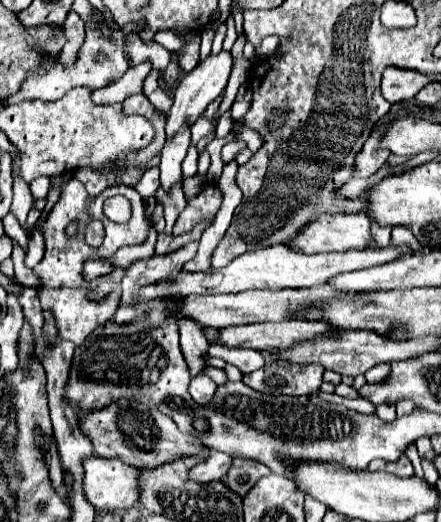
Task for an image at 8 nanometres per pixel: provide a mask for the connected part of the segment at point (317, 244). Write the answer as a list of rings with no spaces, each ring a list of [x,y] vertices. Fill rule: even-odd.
[[[366,213],[322,215],[320,219],[308,223],[288,245],[302,253],[352,251],[374,245],[374,237]]]

